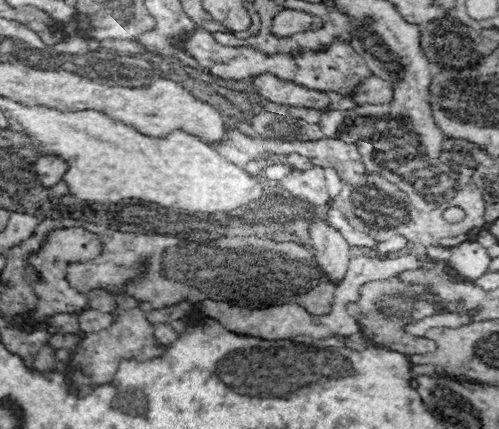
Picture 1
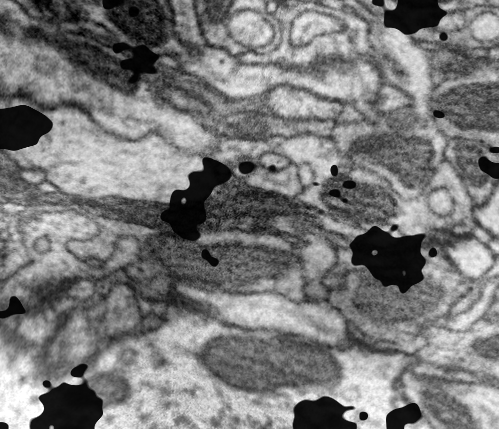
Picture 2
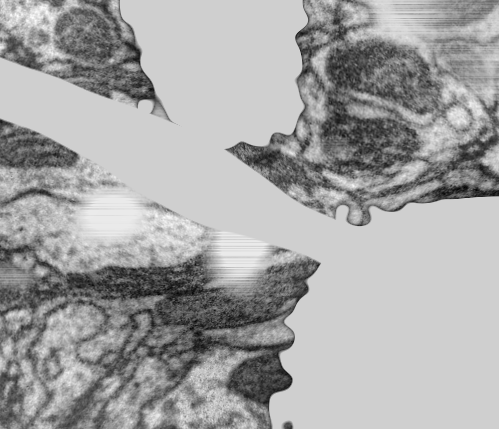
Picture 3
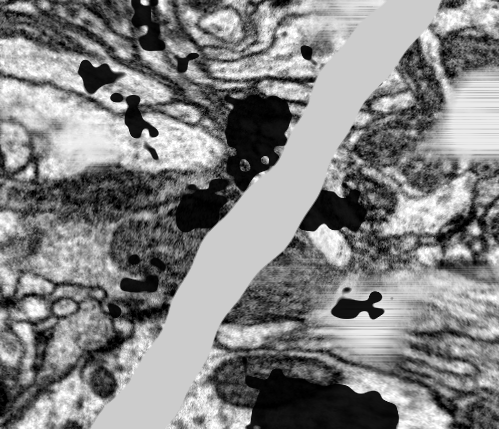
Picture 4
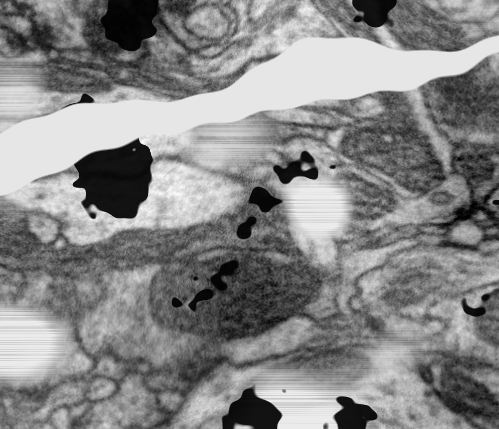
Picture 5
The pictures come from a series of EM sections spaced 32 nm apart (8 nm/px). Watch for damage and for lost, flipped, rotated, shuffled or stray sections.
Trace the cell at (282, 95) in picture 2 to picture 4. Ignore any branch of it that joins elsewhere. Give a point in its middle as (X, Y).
(278, 89)

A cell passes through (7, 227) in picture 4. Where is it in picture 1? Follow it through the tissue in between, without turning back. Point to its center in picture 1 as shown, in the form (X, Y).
(19, 227)

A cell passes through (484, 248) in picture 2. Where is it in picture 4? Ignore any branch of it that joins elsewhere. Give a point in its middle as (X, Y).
(457, 253)

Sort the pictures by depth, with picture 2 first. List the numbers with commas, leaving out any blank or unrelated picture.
2, 3, 1, 5, 4

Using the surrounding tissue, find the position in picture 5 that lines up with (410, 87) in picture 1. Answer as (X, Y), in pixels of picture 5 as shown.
(405, 103)

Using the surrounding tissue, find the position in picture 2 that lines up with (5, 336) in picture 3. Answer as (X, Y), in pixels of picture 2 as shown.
(1, 216)

